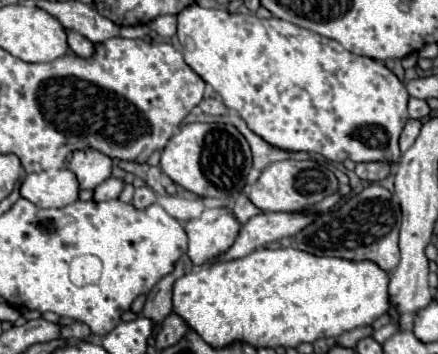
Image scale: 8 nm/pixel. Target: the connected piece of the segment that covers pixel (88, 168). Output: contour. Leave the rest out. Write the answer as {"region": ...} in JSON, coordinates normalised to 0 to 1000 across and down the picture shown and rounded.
{"region":[[[169,424],[160,480],[178,497],[183,531],[219,531],[251,503],[256,452],[224,424]]]}

